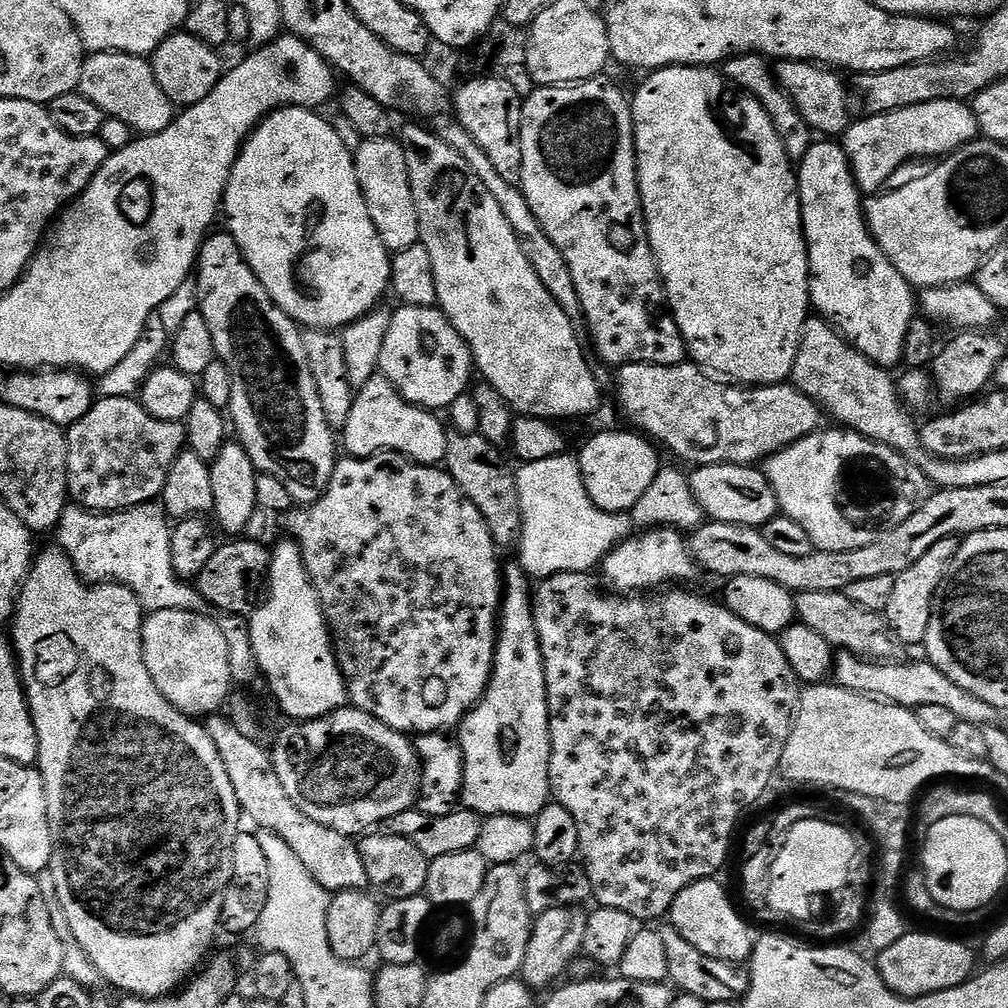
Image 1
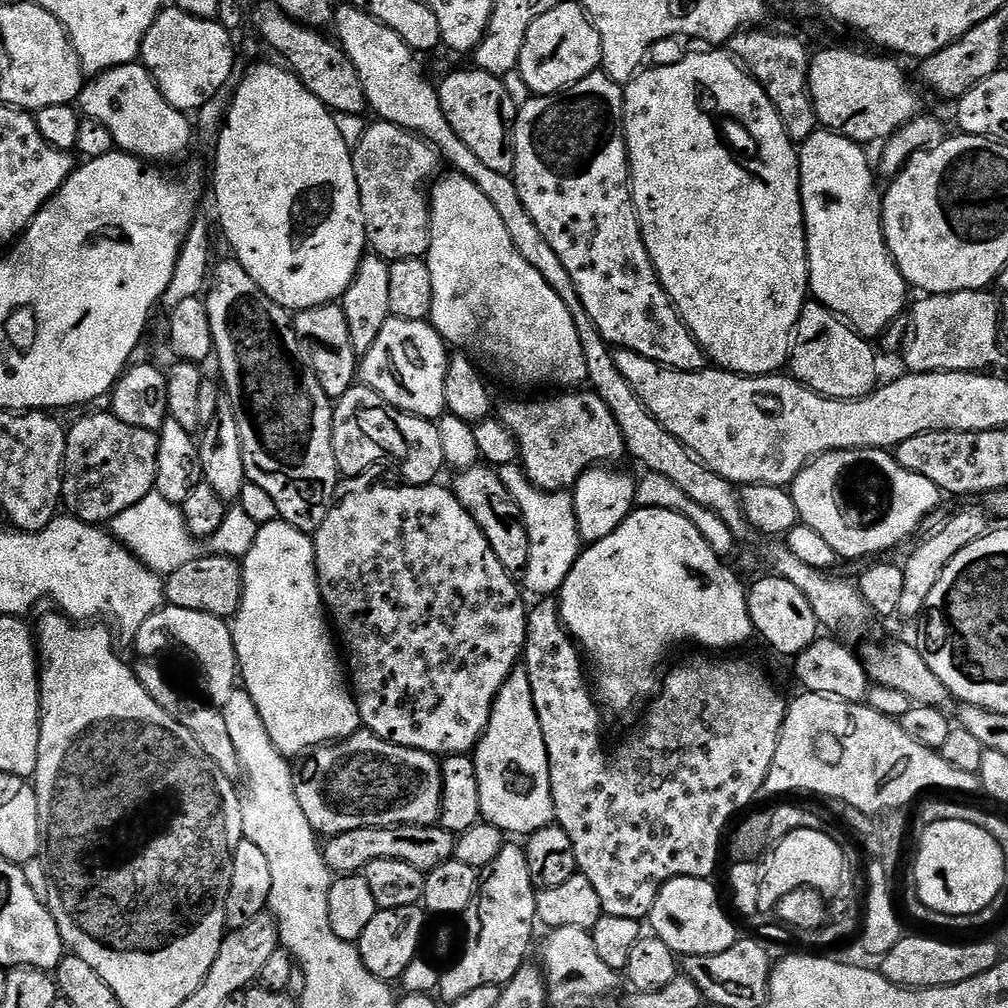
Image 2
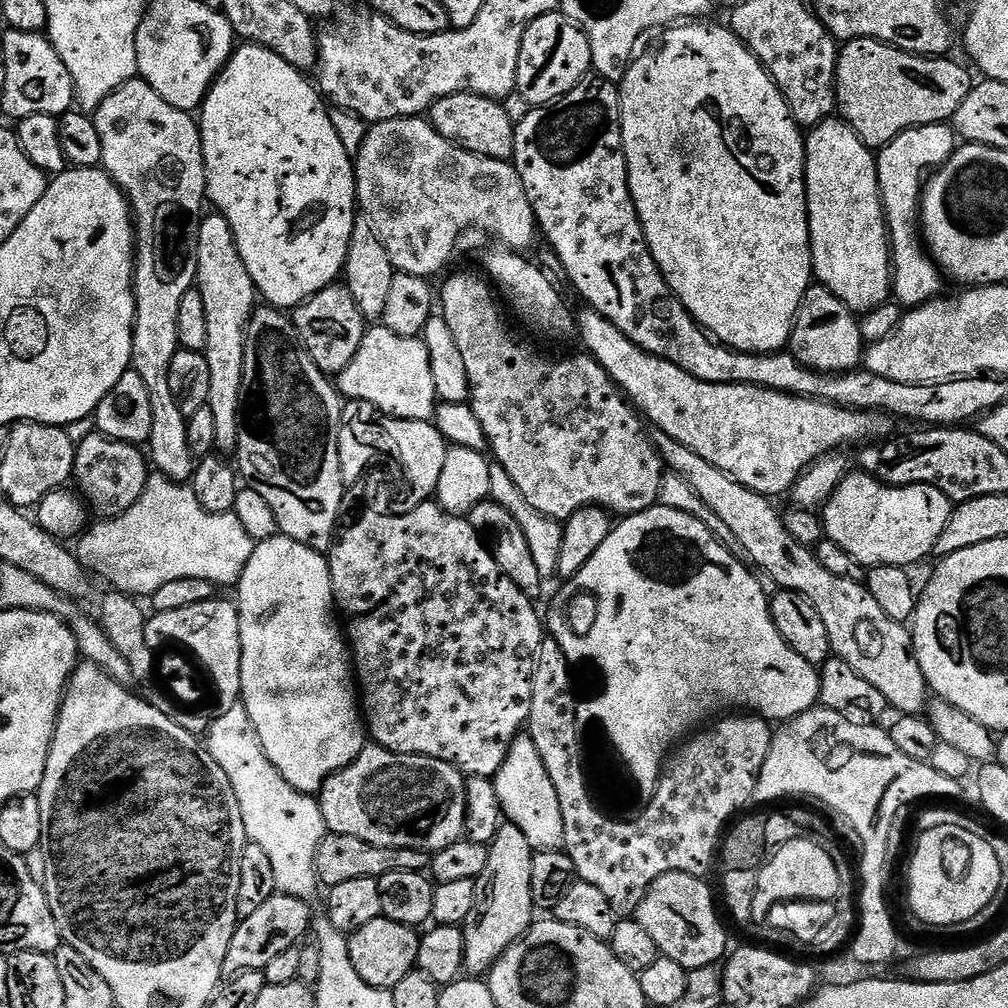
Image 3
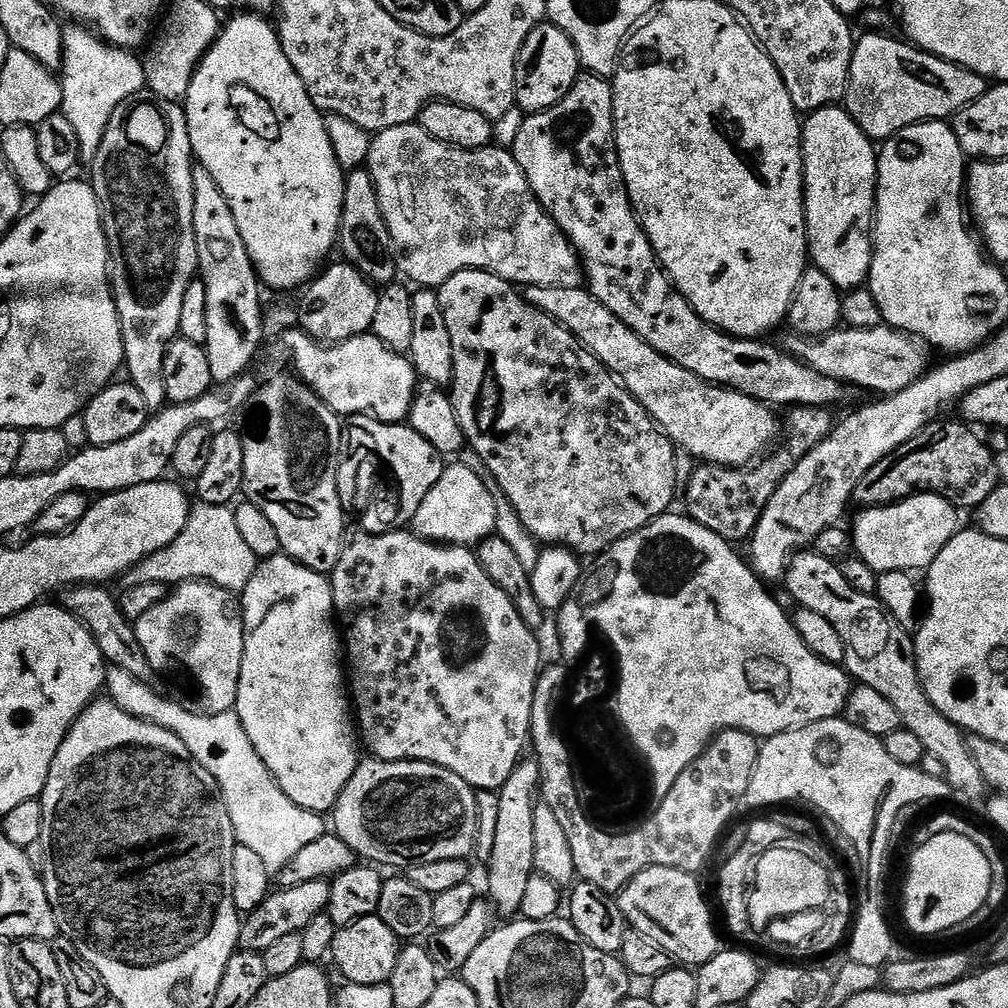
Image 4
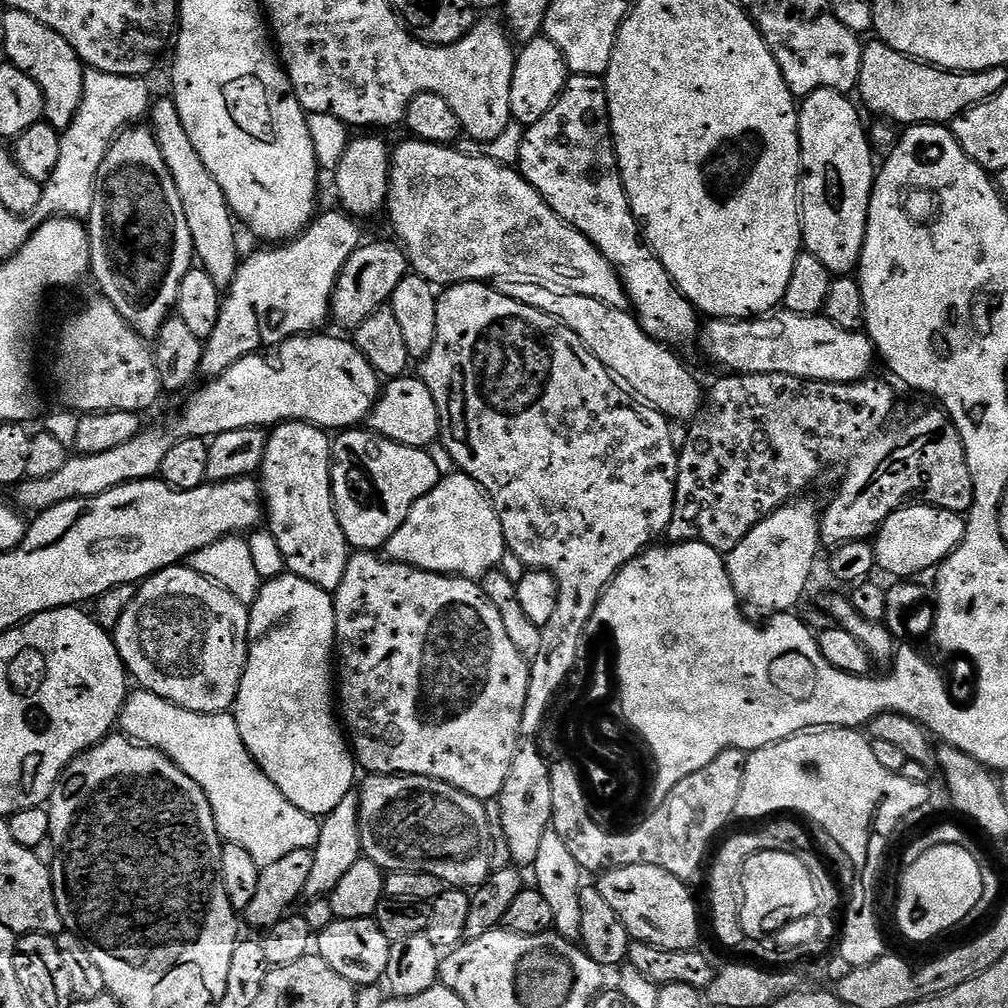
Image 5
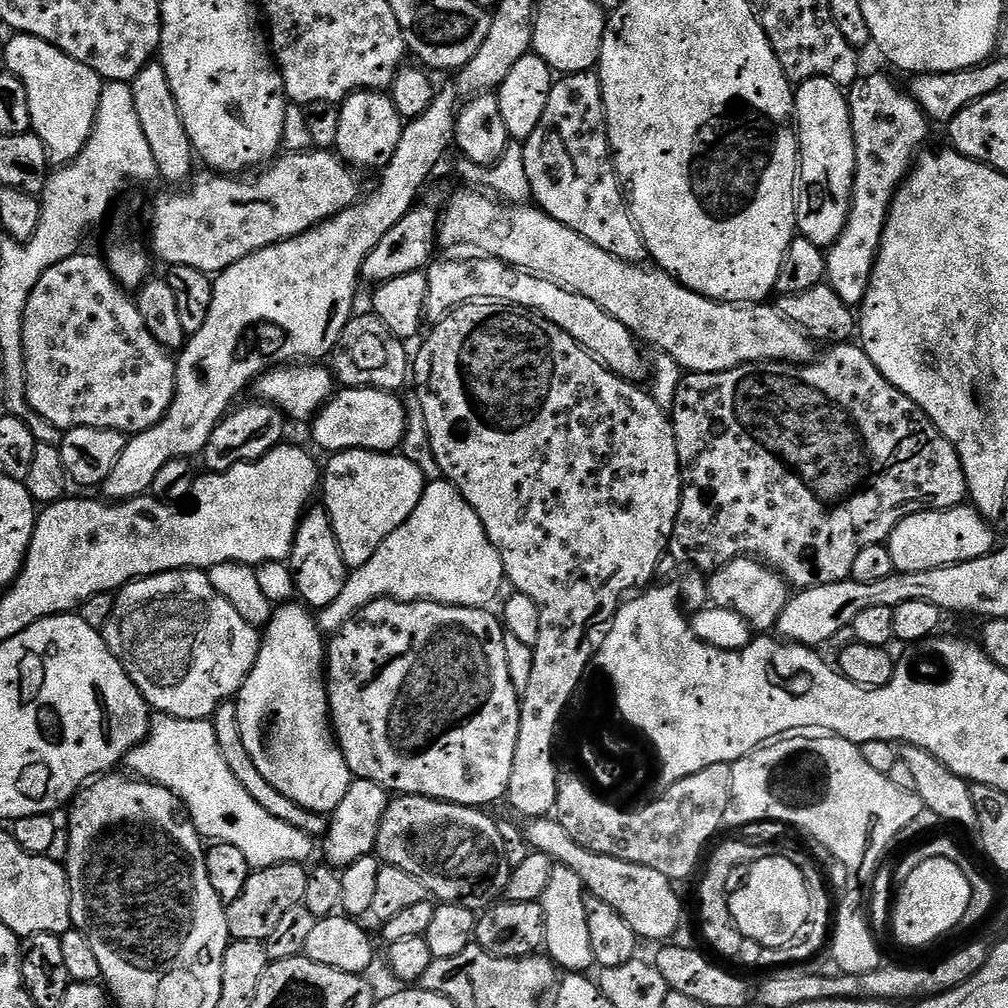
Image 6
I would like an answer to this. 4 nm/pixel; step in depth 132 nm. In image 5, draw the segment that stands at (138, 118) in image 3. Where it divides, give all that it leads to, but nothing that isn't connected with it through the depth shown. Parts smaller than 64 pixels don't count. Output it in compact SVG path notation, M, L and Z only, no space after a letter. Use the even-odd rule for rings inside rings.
M151 127L125 128L110 146L106 158L102 158L94 190L94 206L90 206L86 227L92 251L90 276L100 287L97 288L99 295L108 299L137 334L148 342L155 341L158 330L162 330L169 316L173 315L182 278L186 278L194 266L194 249L190 226L186 226L186 210L182 210L182 198L178 198L178 186L174 186L170 166L166 166L166 158L162 158L156 133Z

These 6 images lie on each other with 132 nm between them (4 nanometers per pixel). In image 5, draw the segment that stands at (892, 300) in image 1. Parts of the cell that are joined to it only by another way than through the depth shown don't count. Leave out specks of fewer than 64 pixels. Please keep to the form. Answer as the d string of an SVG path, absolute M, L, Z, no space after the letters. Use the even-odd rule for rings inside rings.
M814 90L814 94L799 101L800 109L800 219L802 221L803 247L833 277L847 276L857 271L864 249L868 211L872 201L872 187L878 171L877 161L872 161L874 149L868 140L868 128L860 121L861 109L851 104L843 92Z

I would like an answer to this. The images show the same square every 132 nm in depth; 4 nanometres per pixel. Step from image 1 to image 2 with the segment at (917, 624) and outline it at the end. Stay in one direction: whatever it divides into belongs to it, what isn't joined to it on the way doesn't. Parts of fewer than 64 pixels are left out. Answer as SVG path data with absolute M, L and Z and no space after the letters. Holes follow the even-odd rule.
M983 507L980 508L964 508L957 516L950 517L933 536L926 537L909 554L908 561L903 561L902 567L906 578L906 591L902 594L902 606L899 611L901 617L923 617L928 607L930 594L935 592L938 586L938 578L942 578L947 568L952 566L953 558L958 554L962 554L962 550L966 550L966 546L976 544L978 538L989 535L989 513Z

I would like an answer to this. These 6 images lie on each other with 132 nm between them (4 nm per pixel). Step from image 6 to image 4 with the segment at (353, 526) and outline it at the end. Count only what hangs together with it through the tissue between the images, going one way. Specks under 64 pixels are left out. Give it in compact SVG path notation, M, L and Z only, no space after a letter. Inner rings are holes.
M349 416L346 420L347 428L342 436L340 450L340 469L336 475L338 494L345 509L352 510L356 499L361 496L369 500L368 508L372 512L364 512L360 516L360 524L369 536L381 536L387 532L398 532L411 525L414 514L418 514L418 506L422 506L422 498L434 490L434 482L442 478L446 467L445 457L440 455L422 434L418 434L407 423L387 424L369 416Z

